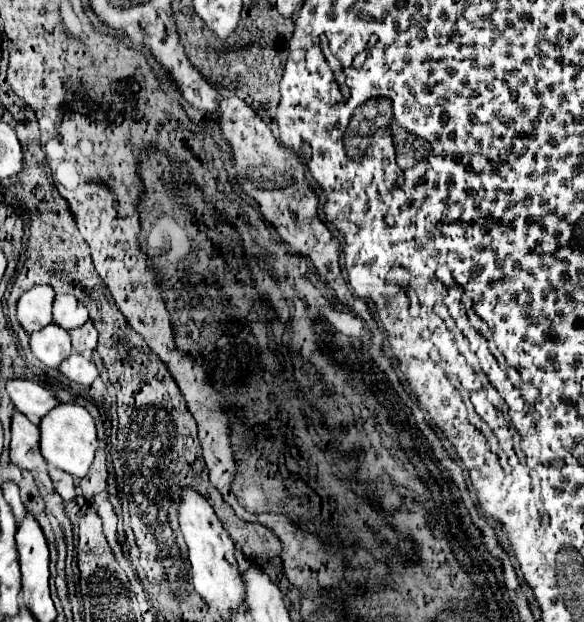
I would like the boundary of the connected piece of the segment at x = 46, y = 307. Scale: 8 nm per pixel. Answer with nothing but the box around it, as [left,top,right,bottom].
[18,285,54,331]

